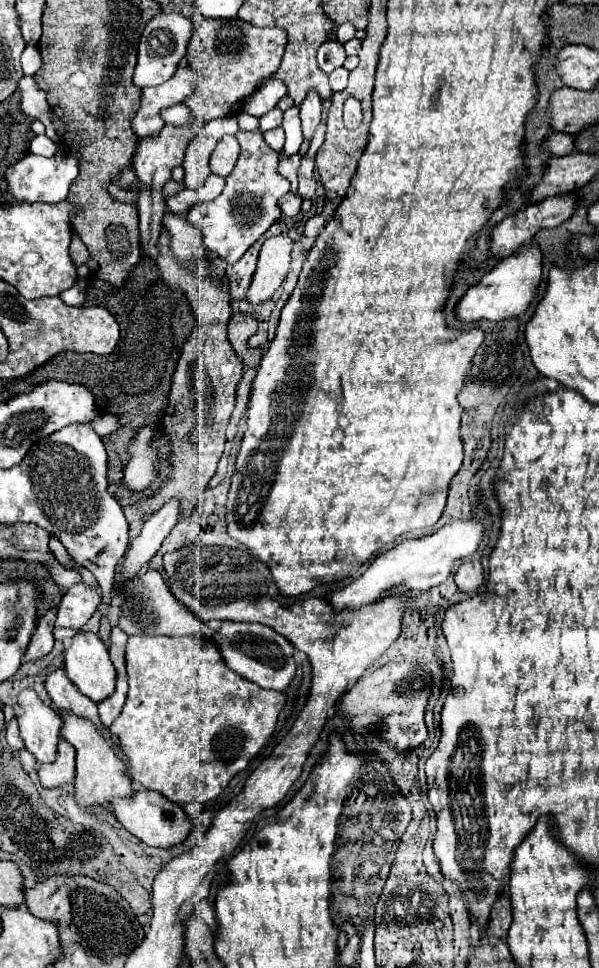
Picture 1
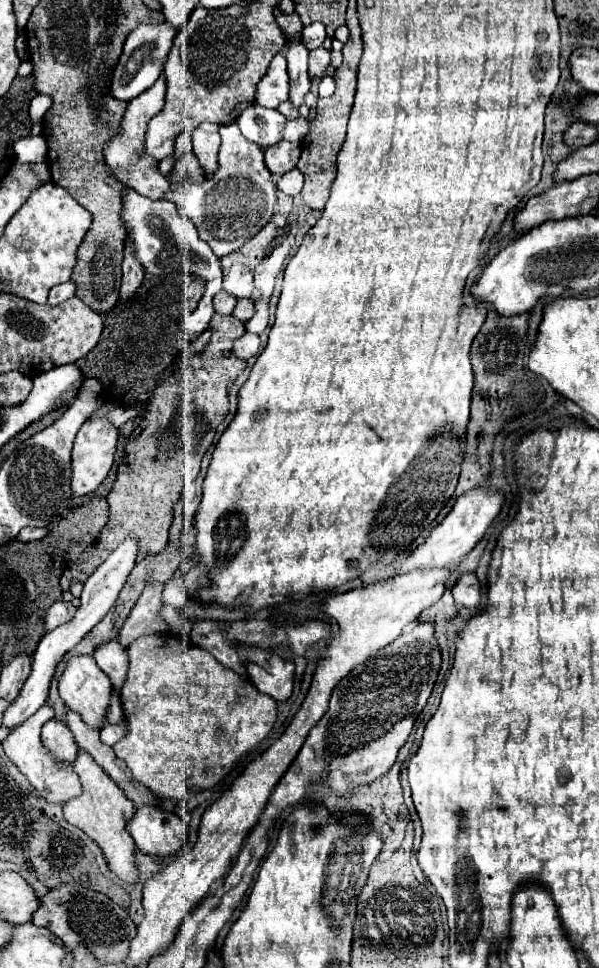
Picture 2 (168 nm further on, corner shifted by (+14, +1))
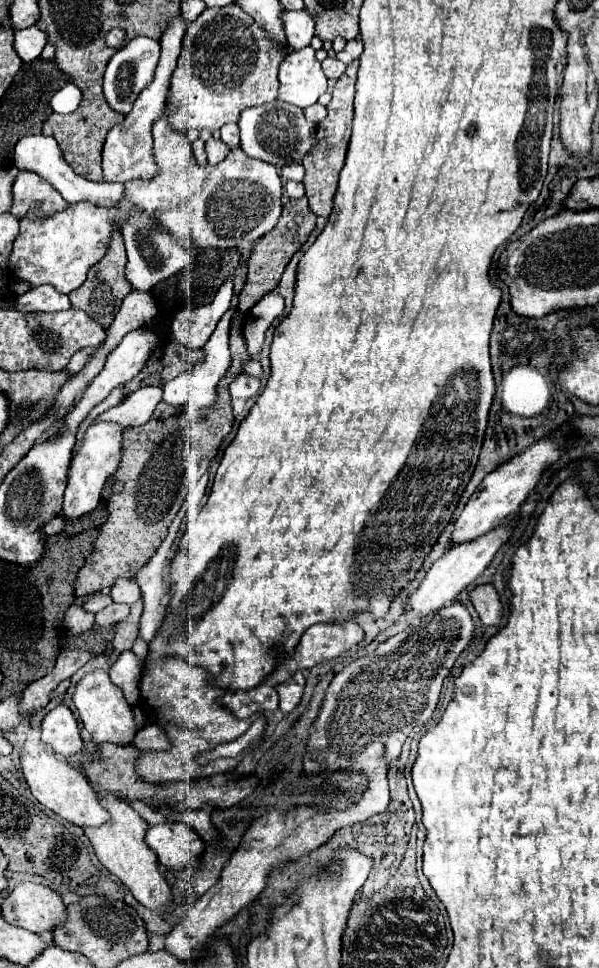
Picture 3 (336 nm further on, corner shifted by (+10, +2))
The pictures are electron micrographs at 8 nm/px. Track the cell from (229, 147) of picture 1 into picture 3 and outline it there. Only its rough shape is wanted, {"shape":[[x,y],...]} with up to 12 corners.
{"shape":[[220,138],[206,142],[208,164],[222,162],[230,146]]}

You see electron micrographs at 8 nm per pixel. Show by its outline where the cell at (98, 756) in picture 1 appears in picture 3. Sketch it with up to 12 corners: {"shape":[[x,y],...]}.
{"shape":[[102,794],[110,812],[86,826],[102,866],[150,910],[170,908],[170,888],[146,846],[148,822]]}

